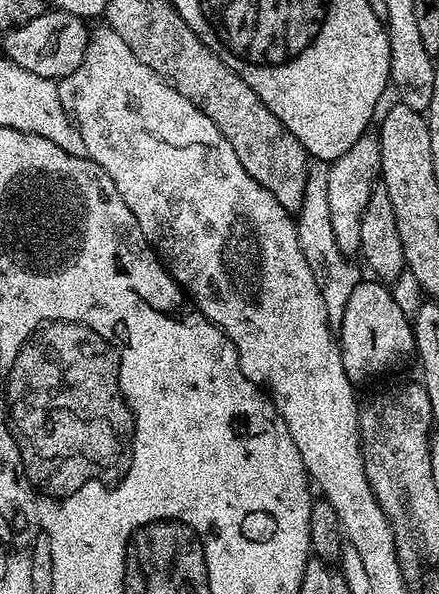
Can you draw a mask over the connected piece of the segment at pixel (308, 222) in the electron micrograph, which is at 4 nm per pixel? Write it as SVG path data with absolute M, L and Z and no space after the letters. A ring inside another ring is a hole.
M315 161L310 167L304 188L304 204L296 211L296 225L300 248L304 252L304 260L308 260L308 268L312 276L316 276L316 284L320 288L320 296L324 296L324 312L328 312L328 324L331 330L342 329L344 308L348 308L348 300L352 296L352 288L360 280L358 270L351 259L340 252L336 244L336 235L332 232L332 215L328 212L328 172L329 165Z

